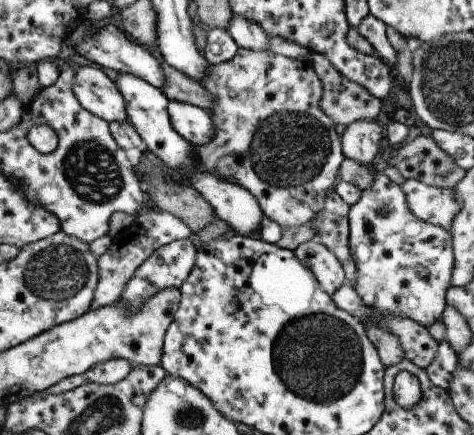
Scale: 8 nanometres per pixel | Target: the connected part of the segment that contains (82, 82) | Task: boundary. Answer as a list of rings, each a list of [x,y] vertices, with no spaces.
[[[75,67],[72,92],[89,113],[95,114],[109,123],[129,121],[126,114],[126,103],[121,92],[115,82],[100,68]]]

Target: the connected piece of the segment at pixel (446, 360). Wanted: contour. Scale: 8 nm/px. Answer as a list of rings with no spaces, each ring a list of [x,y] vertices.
[[[444,340],[439,342],[436,356],[425,366],[425,371],[432,383],[448,391],[458,363],[456,352],[452,350],[448,341]]]

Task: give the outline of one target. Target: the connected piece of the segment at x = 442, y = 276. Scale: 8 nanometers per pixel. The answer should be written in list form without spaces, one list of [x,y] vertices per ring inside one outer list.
[[[376,172],[373,185],[362,192],[361,199],[349,210],[349,247],[357,270],[353,289],[363,305],[373,309],[376,315],[394,314],[428,328],[441,320],[447,307],[445,299],[455,263],[453,236],[440,225],[418,220],[410,212],[401,185],[392,182],[383,172]]]

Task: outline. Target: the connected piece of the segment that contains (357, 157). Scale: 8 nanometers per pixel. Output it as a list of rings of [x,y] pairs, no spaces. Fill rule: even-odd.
[[[369,120],[351,122],[341,136],[341,147],[346,159],[371,164],[381,145],[382,128]]]

